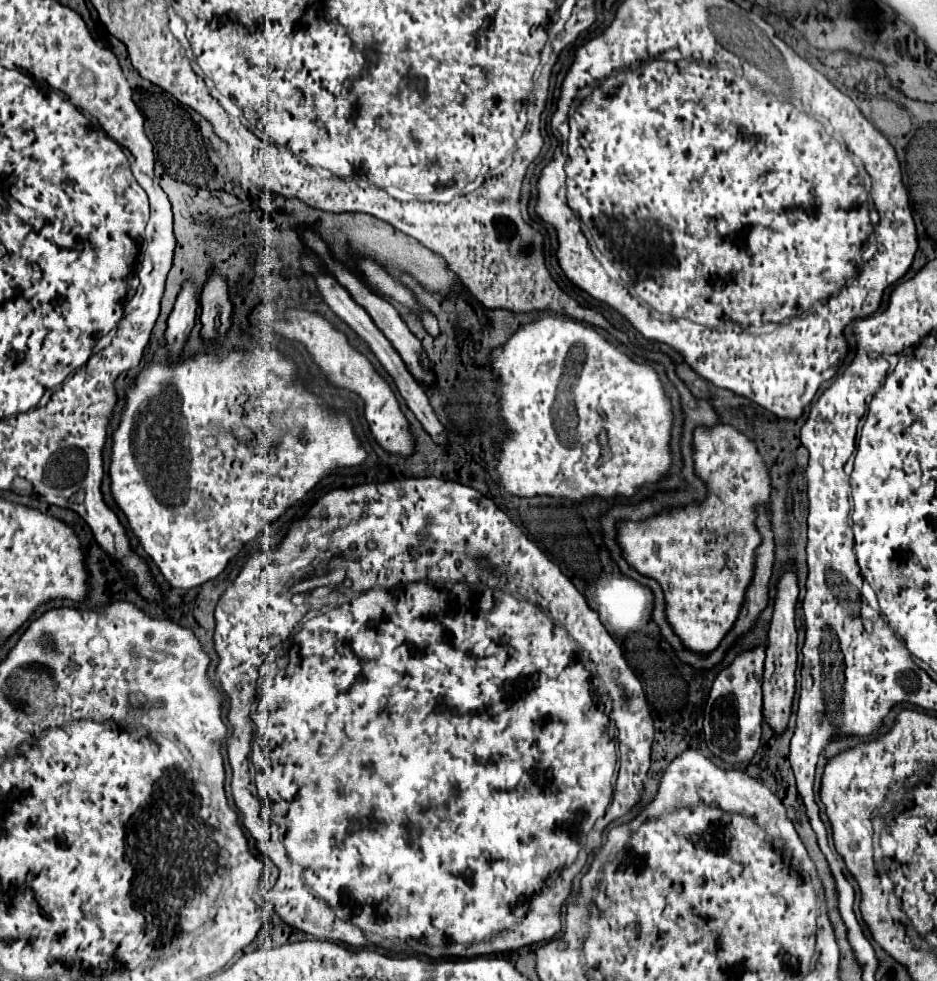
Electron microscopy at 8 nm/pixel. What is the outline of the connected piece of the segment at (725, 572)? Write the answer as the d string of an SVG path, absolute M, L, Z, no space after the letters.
M719 423L711 429L695 429L693 435L695 445L695 473L707 483L709 497L703 505L689 505L685 509L663 513L659 517L651 517L643 523L621 523L617 541L623 549L625 559L639 573L653 577L661 583L665 601L667 601L667 621L673 631L681 637L687 649L697 653L713 651L723 635L733 627L737 619L737 611L741 609L741 599L749 579L753 575L753 551L759 543L759 535L753 527L755 505L769 503L771 483L767 469L757 453L757 447L735 427Z

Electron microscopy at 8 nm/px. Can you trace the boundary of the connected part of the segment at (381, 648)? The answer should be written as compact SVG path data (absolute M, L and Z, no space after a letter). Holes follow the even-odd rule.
M437 477L397 479L329 491L317 501L317 505L311 507L305 519L291 525L287 539L283 539L277 549L259 551L245 563L235 583L221 595L215 609L215 619L215 649L219 653L217 677L223 691L231 699L229 721L235 725L227 741L229 763L233 769L233 799L243 815L245 829L251 833L251 837L255 837L257 850L269 857L279 869L279 879L273 891L269 891L267 901L275 905L277 915L287 925L321 941L341 941L351 947L367 947L367 941L371 941L373 945L393 953L425 953L429 957L465 959L513 951L539 941L549 941L553 935L557 935L561 929L561 905L567 901L571 881L586 864L589 853L601 846L599 834L613 819L623 817L639 801L643 777L647 775L651 763L653 719L639 679L629 669L619 645L601 625L599 615L589 609L585 597L577 591L571 579L567 579L561 569L549 561L547 555L533 541L529 541L527 535L491 499L473 487ZM295 579L313 579L317 585L329 585L337 593L349 595L351 601L347 601L343 595L339 599L337 595L331 595L331 599L337 603L327 603L323 607L325 613L317 611L313 619L307 619L309 611L315 607L309 603L295 607L291 603L293 587L297 583ZM263 659L265 663L275 663L275 669L271 675L259 681L259 667ZM258 697L259 701L291 701L291 725L285 727L285 749L281 751L281 791L277 791L277 795L265 803L265 807L273 811L273 821L271 815L263 815L263 805L253 787L257 773L253 763L253 735L257 727L252 715L257 711L255 702L258 702ZM617 749L619 775L613 791L611 777L617 767Z

